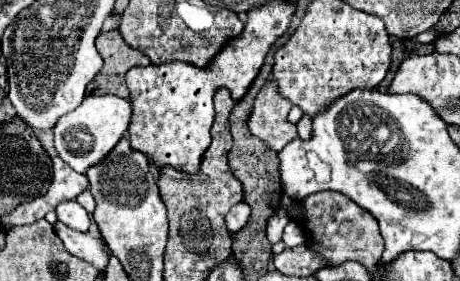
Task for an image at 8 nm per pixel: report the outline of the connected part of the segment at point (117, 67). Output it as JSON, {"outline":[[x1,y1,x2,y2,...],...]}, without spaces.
{"outline":[[106,31,96,37,96,49,104,59,104,67,100,73,90,81,86,95,106,95,114,93,120,97,128,97,128,87,126,87,126,73,136,67,136,65,148,65,150,59,124,43,120,37,120,31]]}

